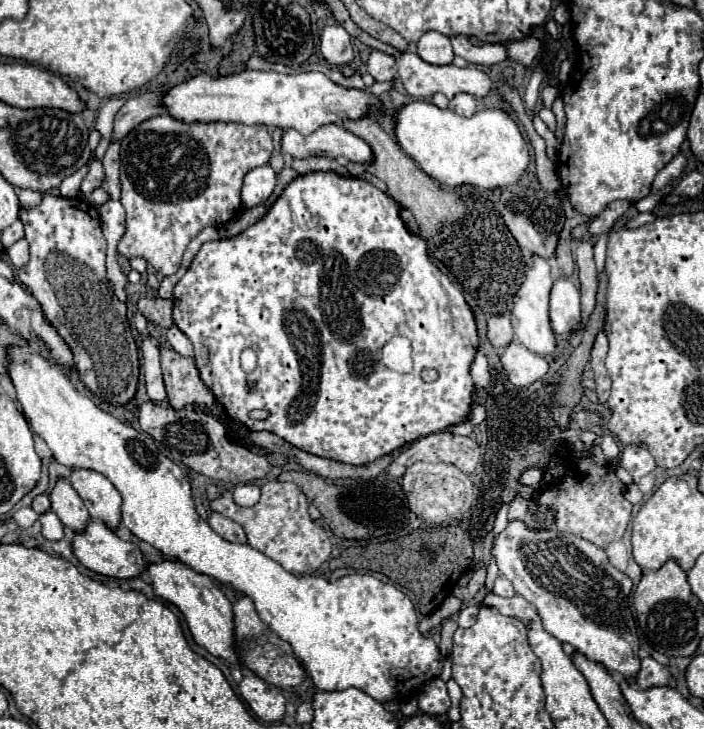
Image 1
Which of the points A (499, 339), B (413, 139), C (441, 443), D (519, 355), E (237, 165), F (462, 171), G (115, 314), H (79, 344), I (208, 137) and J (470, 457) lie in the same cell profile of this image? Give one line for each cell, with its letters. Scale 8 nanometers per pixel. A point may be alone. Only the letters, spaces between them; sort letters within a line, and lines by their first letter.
A
B F
C J
D
E I
G H

